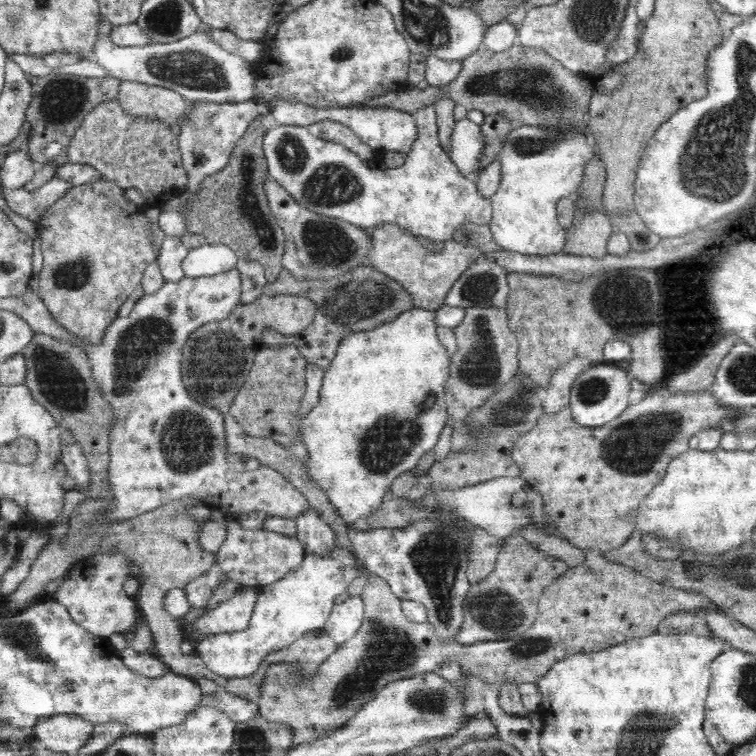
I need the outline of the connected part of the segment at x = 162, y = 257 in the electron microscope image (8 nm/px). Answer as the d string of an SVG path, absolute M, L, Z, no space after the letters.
M165 237L161 244L158 267L167 282L179 282L185 278L181 264L188 254L189 248L181 243L179 237Z

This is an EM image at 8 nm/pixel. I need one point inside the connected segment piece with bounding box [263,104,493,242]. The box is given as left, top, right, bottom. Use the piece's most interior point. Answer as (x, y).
(427, 195)

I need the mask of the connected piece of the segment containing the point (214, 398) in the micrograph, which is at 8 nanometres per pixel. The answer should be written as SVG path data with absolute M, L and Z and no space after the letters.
M263 296L253 304L240 304L232 310L227 320L204 324L194 332L182 348L182 381L199 404L229 412L240 387L246 382L252 368L255 354L263 345L263 331L267 328L283 336L299 336L316 314L316 306L302 296Z

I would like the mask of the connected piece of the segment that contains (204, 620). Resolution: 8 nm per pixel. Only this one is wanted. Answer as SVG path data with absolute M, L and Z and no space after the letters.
M242 586L230 600L224 600L210 613L202 613L192 624L182 624L184 640L194 647L210 634L244 630L250 622L259 589Z

